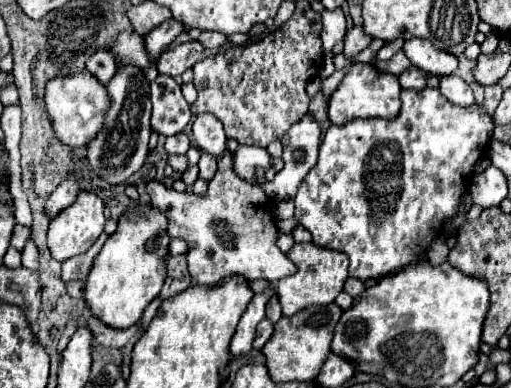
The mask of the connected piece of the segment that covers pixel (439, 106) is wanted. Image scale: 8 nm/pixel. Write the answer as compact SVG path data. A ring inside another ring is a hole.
M424 88L424 90L402 90L400 94L402 98L402 110L396 118L392 120L354 120L348 122L344 126L330 126L322 138L322 146L320 146L320 158L316 162L316 166L310 170L310 174L302 180L302 184L298 186L298 192L294 196L294 204L296 204L296 212L294 218L298 220L298 224L302 224L310 234L312 234L312 242L316 246L322 248L334 248L344 252L350 258L350 266L348 272L352 278L358 280L368 280L368 278L380 278L380 276L388 276L394 274L398 270L402 270L404 266L412 264L438 236L440 226L444 228L444 222L450 220L452 216L458 214L460 208L460 200L462 194L468 192L468 184L470 184L470 174L472 168L476 164L476 160L482 156L482 150L486 146L486 142L492 138L492 118L486 114L484 106L472 104L468 108L464 106L454 106L450 104L438 88Z

